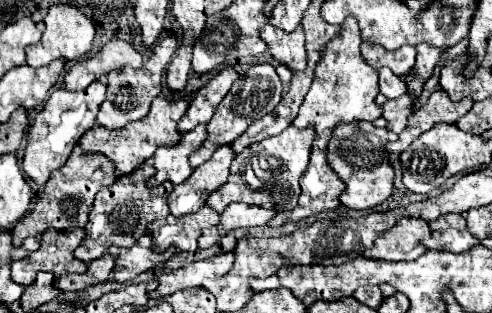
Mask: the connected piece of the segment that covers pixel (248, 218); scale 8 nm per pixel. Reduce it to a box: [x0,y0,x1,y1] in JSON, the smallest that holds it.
[220,202,276,232]

